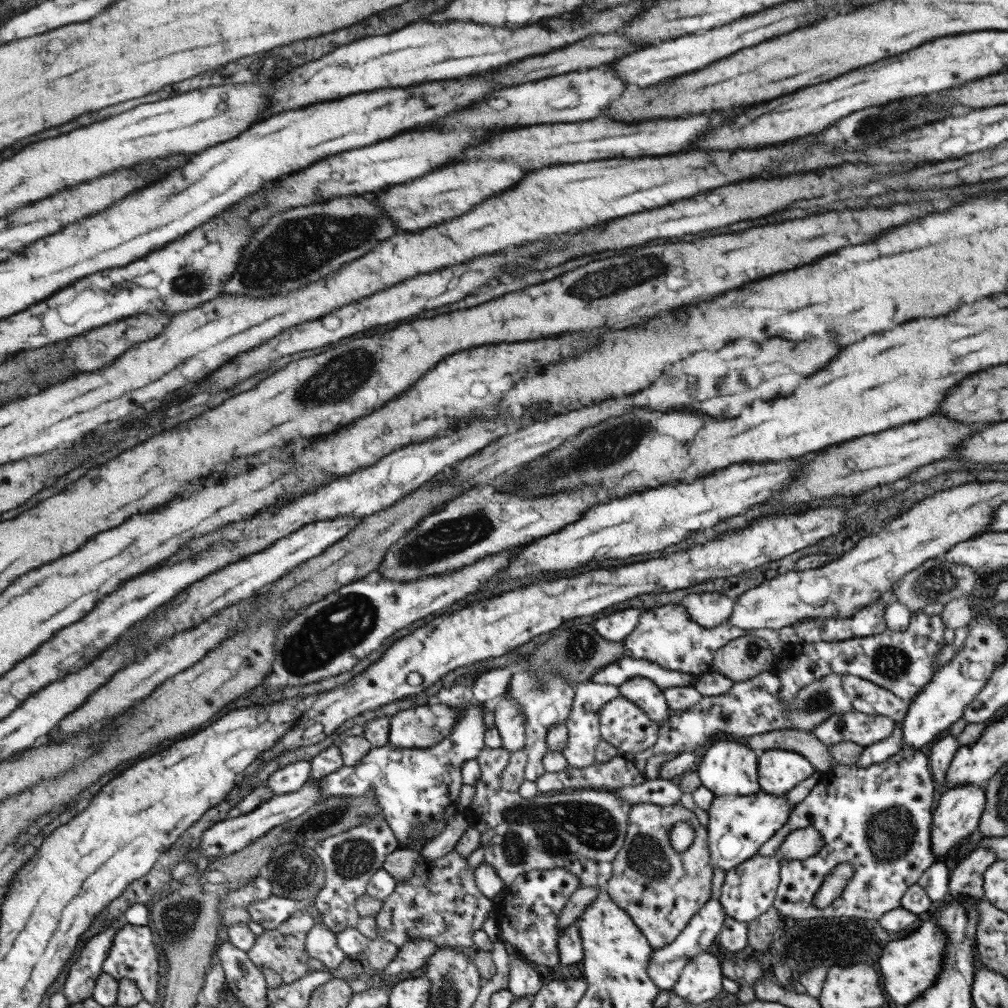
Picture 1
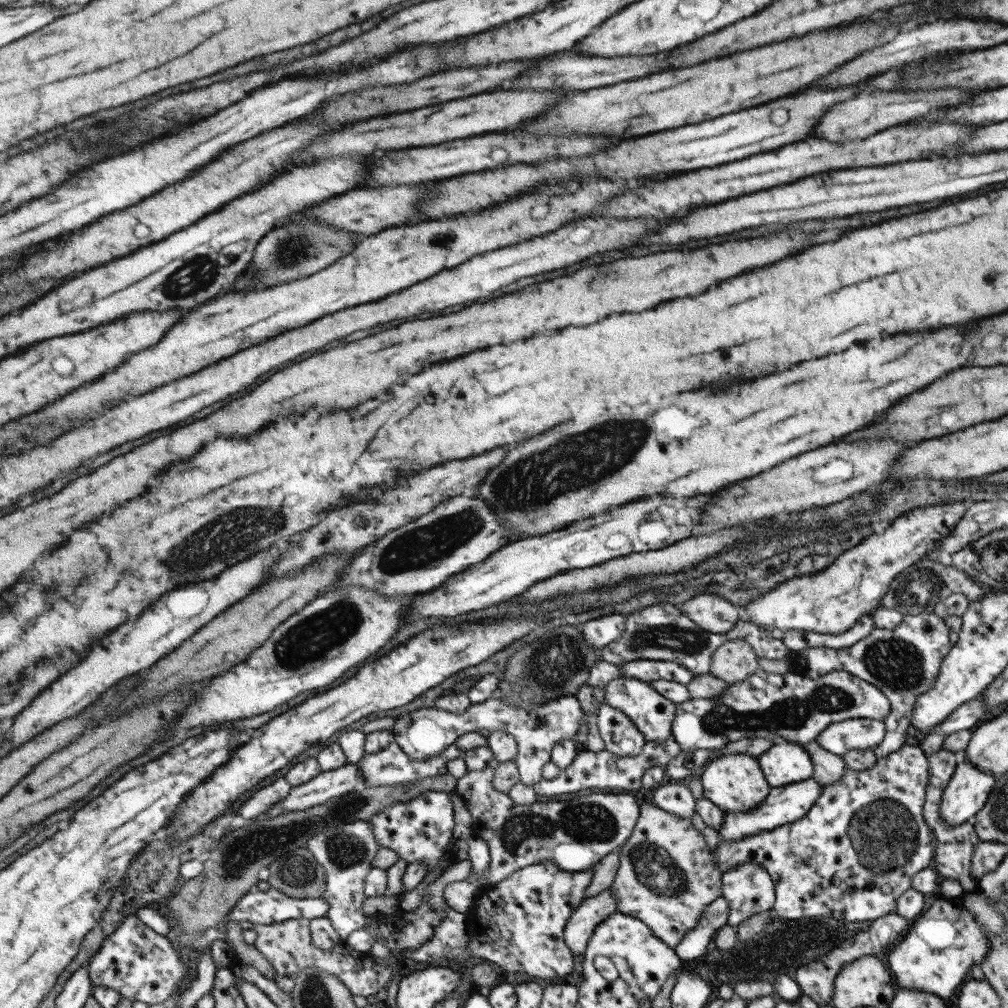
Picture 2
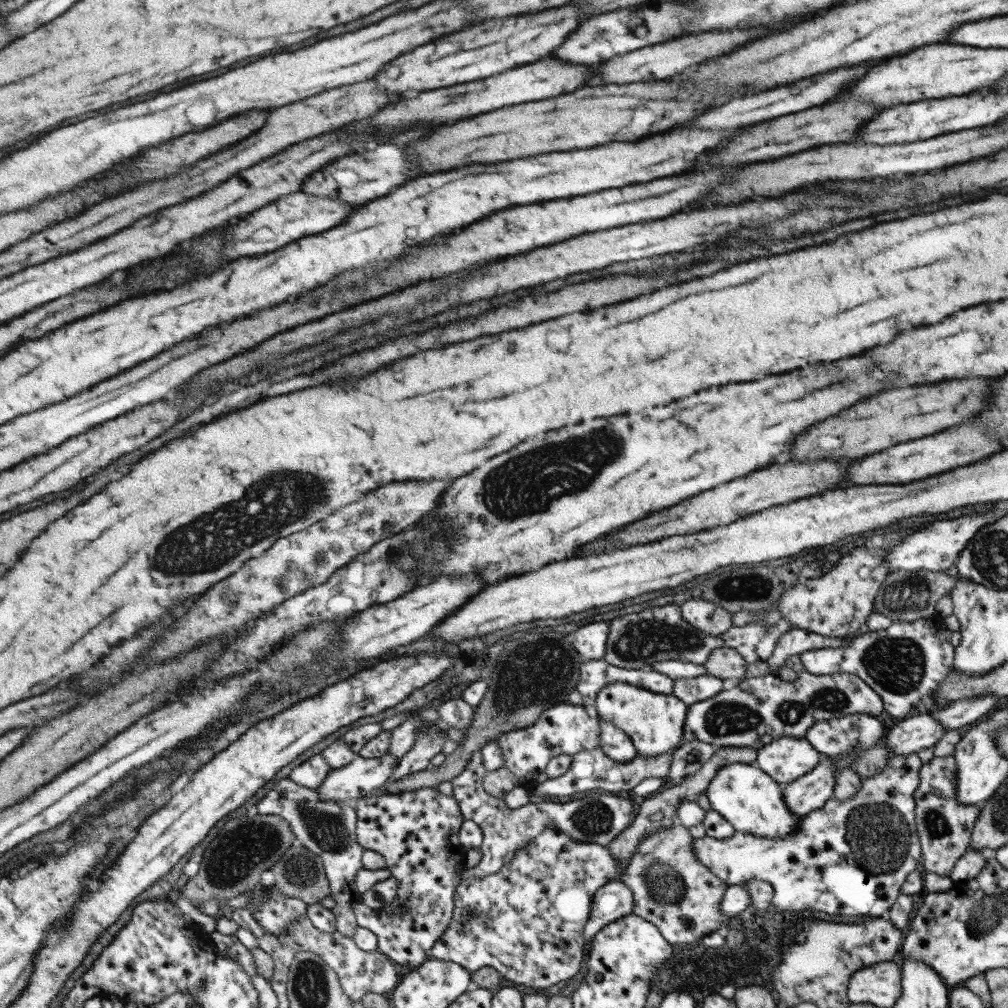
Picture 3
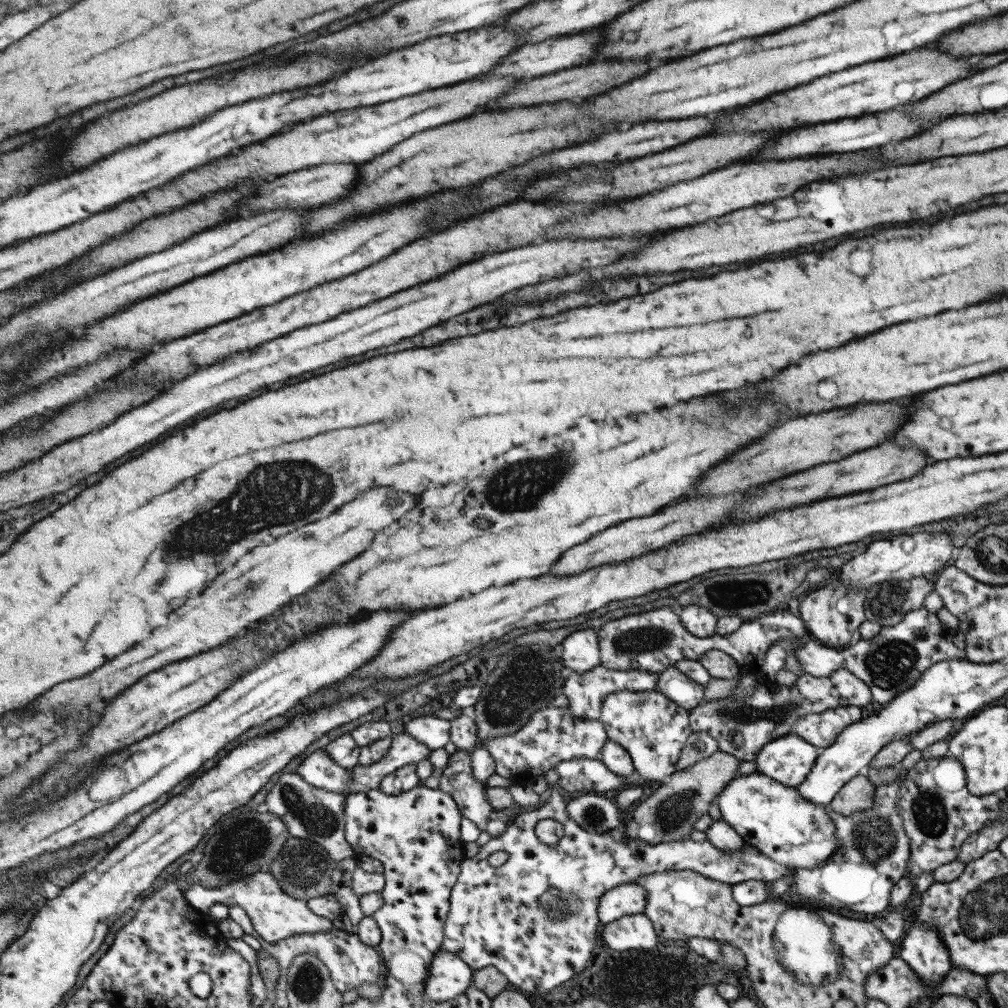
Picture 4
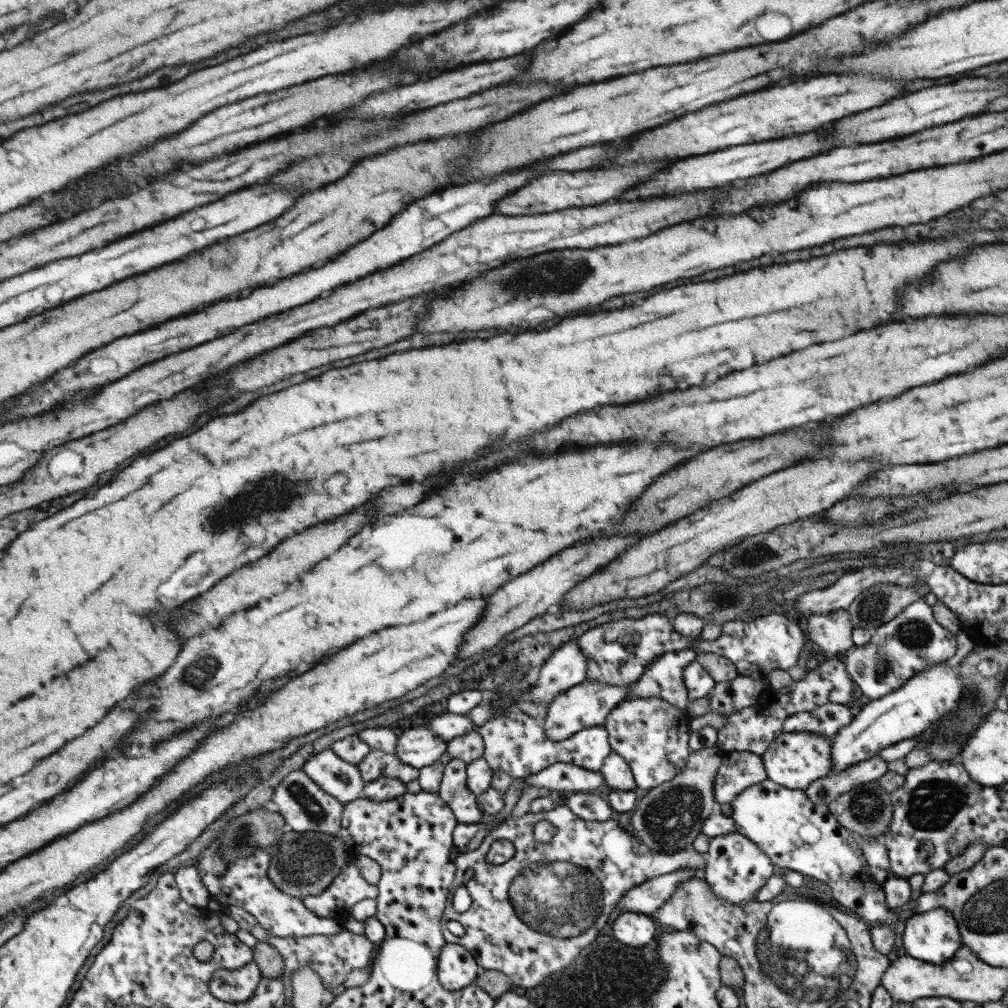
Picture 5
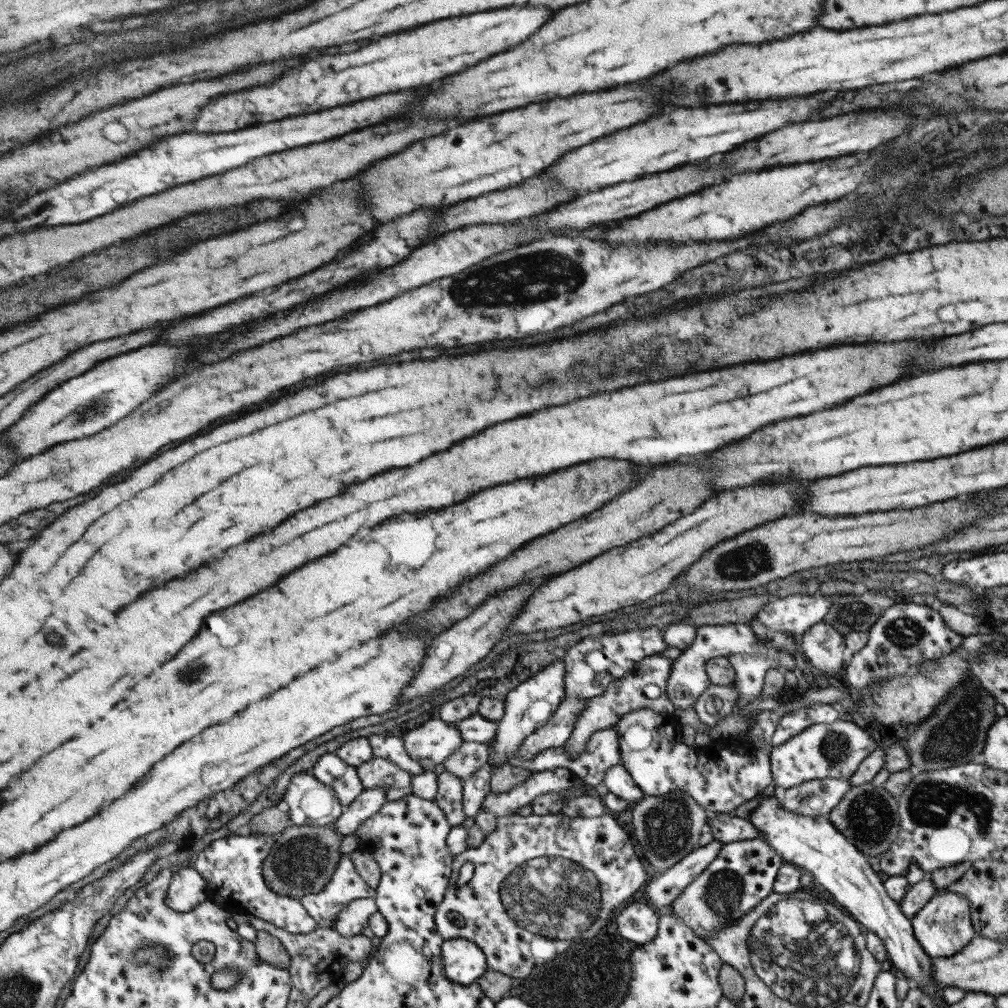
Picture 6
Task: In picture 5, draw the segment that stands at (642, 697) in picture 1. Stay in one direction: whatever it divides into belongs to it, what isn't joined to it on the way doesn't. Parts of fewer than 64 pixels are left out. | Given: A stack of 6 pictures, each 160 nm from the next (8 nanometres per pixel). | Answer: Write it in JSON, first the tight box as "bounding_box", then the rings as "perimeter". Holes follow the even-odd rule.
{"bounding_box":[603,696,691,791],"perimeter":[[[648,696],[619,701],[604,718],[603,728],[608,735],[612,753],[625,760],[635,787],[649,791],[674,778],[688,760],[688,732],[691,717],[684,709]]]}

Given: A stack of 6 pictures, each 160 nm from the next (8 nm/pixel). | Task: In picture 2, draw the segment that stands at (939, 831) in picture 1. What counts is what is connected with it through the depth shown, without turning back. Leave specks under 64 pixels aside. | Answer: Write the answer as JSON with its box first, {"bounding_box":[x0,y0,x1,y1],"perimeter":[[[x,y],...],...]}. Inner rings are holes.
{"bounding_box":[938,755,996,825],"perimeter":[[[959,755],[939,803],[938,811],[943,822],[948,825],[972,822],[977,811],[985,805],[995,779],[996,776],[977,770]]]}

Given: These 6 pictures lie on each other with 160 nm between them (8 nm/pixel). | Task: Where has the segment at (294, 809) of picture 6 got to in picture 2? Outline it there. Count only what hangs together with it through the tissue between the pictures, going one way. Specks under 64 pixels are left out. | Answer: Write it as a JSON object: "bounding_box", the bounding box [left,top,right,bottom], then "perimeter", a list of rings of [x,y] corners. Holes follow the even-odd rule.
{"bounding_box":[239,777,381,940],"perimeter":[[[281,777],[271,785],[262,788],[239,808],[239,815],[243,818],[257,819],[260,814],[270,812],[293,788],[289,783],[285,777]],[[355,821],[344,827],[321,829],[308,840],[307,847],[315,859],[326,869],[327,890],[322,897],[331,904],[328,916],[335,930],[347,940],[356,930],[365,928],[365,883],[369,872],[373,870],[373,860],[381,848],[371,825],[367,821]]]}

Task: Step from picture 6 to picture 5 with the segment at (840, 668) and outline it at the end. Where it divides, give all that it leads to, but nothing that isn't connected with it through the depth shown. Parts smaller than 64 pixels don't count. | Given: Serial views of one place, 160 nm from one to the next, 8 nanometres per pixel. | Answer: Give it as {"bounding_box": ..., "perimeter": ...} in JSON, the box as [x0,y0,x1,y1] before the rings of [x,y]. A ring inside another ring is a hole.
{"bounding_box":[807,608,854,656],"perimeter":[[[845,608],[826,614],[811,614],[807,618],[807,636],[815,648],[826,656],[839,656],[854,647],[851,633],[852,626]]]}

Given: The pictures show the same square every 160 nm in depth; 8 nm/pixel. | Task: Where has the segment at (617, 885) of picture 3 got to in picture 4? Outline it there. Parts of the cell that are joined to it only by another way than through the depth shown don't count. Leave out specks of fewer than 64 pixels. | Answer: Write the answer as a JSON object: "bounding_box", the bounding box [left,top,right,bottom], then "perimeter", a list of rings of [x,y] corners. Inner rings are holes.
{"bounding_box":[597,883,646,924],"perimeter":[[[635,883],[621,884],[599,897],[597,916],[599,924],[607,924],[620,916],[642,913],[646,892]]]}

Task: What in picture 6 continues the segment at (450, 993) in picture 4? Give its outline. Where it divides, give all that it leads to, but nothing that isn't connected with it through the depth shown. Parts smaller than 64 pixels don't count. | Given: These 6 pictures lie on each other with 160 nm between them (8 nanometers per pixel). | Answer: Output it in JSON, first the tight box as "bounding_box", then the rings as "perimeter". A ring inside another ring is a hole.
{"bounding_box":[441,937,487,983],"perimeter":[[[461,937],[444,940],[441,953],[445,975],[455,983],[473,983],[487,970],[485,955],[470,940]]]}

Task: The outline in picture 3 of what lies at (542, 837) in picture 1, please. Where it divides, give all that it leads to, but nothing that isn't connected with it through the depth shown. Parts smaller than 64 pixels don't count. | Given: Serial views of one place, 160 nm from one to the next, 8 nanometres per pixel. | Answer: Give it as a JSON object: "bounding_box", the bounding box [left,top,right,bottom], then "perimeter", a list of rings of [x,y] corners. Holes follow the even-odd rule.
{"bounding_box":[451,751,633,882],"perimeter":[[[477,751],[469,757],[463,771],[451,779],[453,798],[458,802],[462,816],[475,822],[482,832],[482,843],[478,848],[481,852],[481,860],[477,866],[465,869],[460,882],[465,878],[483,878],[483,876],[495,875],[507,862],[513,858],[513,853],[524,847],[534,836],[537,836],[547,825],[553,825],[574,841],[584,843],[597,843],[607,846],[633,819],[632,802],[603,794],[591,794],[583,796],[573,802],[555,804],[542,801],[537,804],[528,803],[520,808],[507,808],[501,799],[493,797],[482,788],[482,780],[487,771],[481,763],[481,752]]]}

